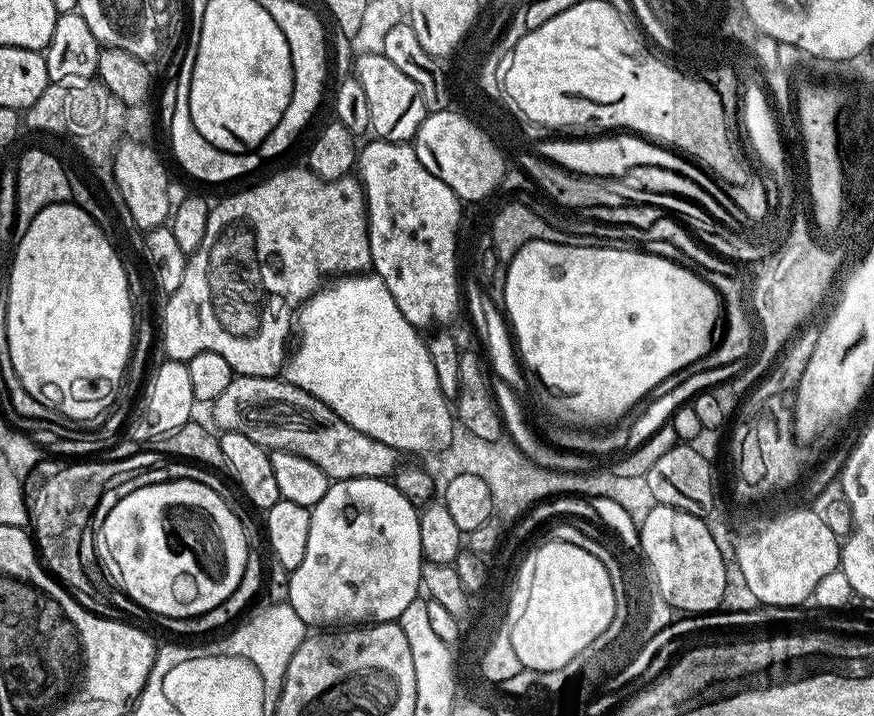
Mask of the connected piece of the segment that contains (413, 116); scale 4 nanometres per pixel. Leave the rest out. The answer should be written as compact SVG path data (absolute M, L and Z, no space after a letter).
M380 50L368 52L365 56L357 58L354 79L362 82L362 90L366 90L366 103L370 106L371 131L381 140L389 140L399 144L415 141L418 126L422 126L430 109L424 105L422 94L418 90L418 86L414 86L413 80L406 78L406 74L402 74L402 70L398 70L398 66L394 66L394 62L390 62L390 58L386 58L383 51Z

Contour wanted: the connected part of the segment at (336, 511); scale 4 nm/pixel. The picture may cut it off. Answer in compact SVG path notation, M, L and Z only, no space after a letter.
M354 478L329 483L322 502L310 510L310 534L302 563L289 575L287 603L305 626L332 630L337 626L367 626L399 621L402 610L421 595L420 575L426 563L418 531L420 513L396 489L391 479Z

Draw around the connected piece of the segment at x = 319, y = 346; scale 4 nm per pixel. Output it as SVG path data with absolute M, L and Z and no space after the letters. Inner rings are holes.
M353 274L325 283L300 307L294 328L297 333L300 331L300 341L287 357L282 369L283 379L306 390L306 394L314 394L314 398L326 402L342 422L378 442L386 442L397 454L433 454L449 445L454 412L449 397L444 396L442 386L438 386L438 373L434 371L434 362L430 362L425 337L413 324L406 322L402 310L398 310L398 302L394 302L380 276Z

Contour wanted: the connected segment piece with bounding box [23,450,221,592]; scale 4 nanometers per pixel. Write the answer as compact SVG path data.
M141 450L132 457L122 458L120 461L84 458L79 462L64 463L66 464L61 468L55 468L52 464L41 462L31 473L23 477L23 486L25 502L28 505L30 528L34 533L34 543L38 549L38 555L48 571L69 590L83 589L85 592L90 590L84 574L80 570L80 564L78 564L78 556L76 556L78 544L72 544L72 542L78 540L78 532L82 530L82 524L90 512L90 506L94 506L90 490L94 490L94 494L96 494L110 476L124 472L124 470L132 472L132 470L146 468L146 476L140 476L134 482L134 486L141 488L171 480L200 480L211 488L219 489L221 487L220 480L216 477L219 475L215 471L198 463L175 459L155 450L149 450L149 452Z

